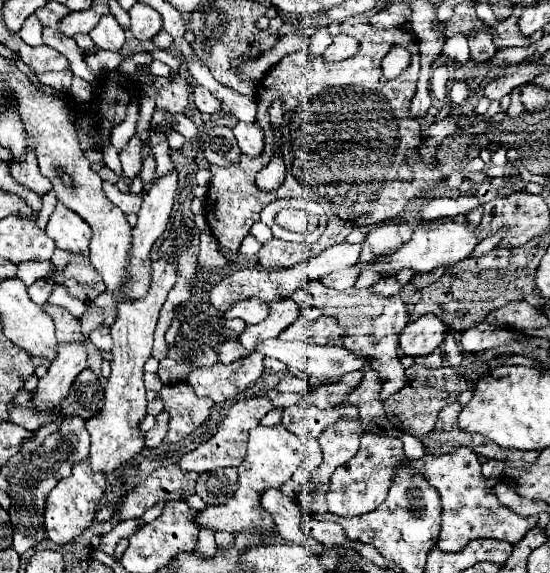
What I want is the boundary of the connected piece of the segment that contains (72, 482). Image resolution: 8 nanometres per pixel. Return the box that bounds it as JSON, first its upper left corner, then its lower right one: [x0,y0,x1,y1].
[45,462,105,546]

